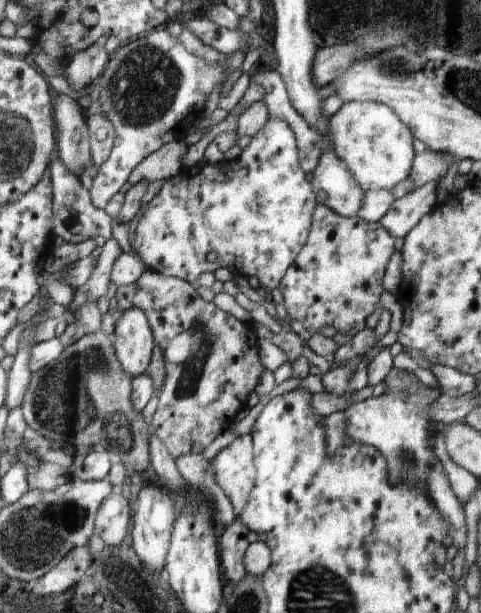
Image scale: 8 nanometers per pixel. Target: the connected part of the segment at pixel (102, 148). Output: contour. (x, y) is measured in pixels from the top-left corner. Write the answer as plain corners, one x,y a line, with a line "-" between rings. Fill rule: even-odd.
90,108
91,112
86,110
86,114
90,114
87,120
89,128
89,149
91,159
94,160
95,166
102,166
110,156
113,140
116,136
112,123
102,114
99,108

